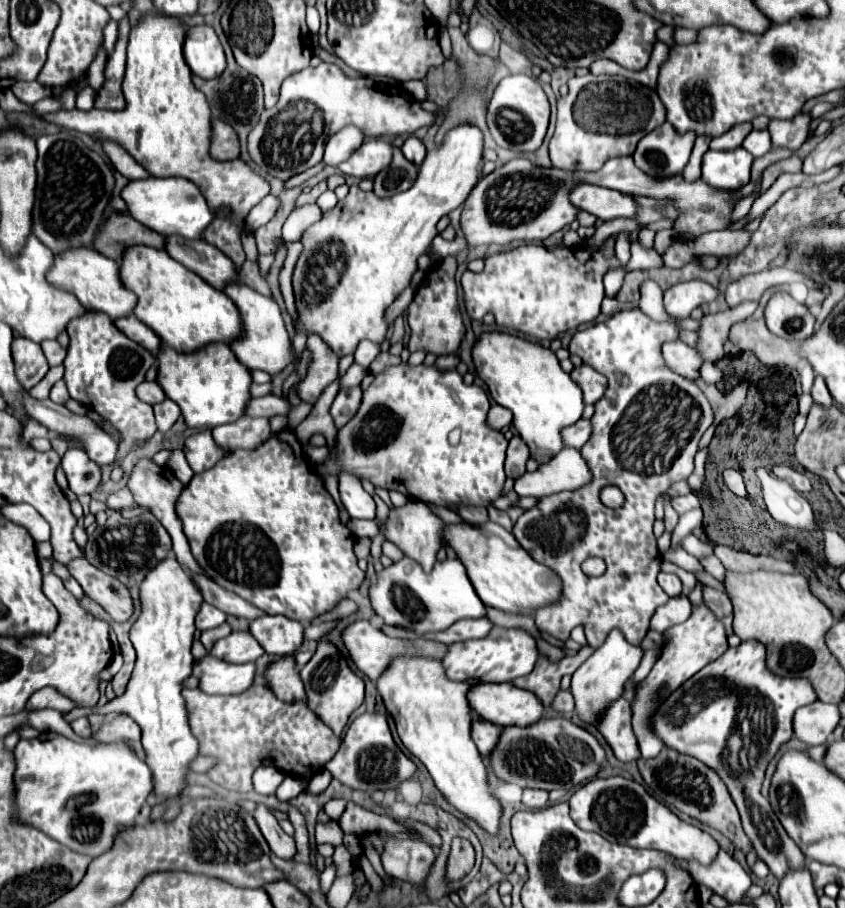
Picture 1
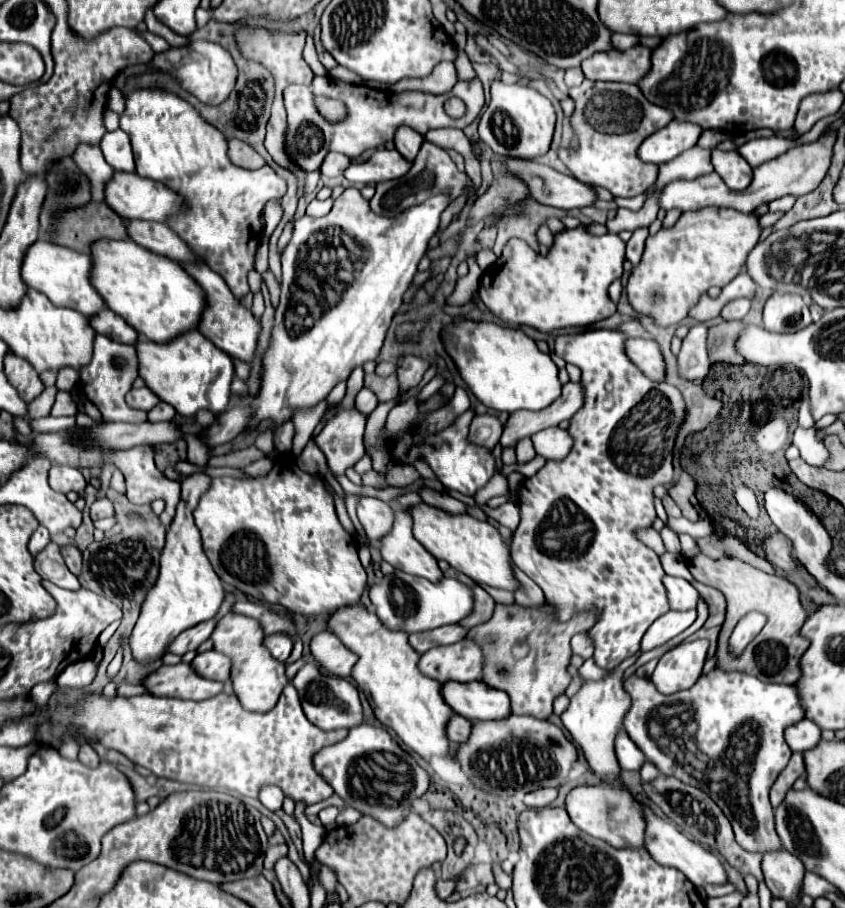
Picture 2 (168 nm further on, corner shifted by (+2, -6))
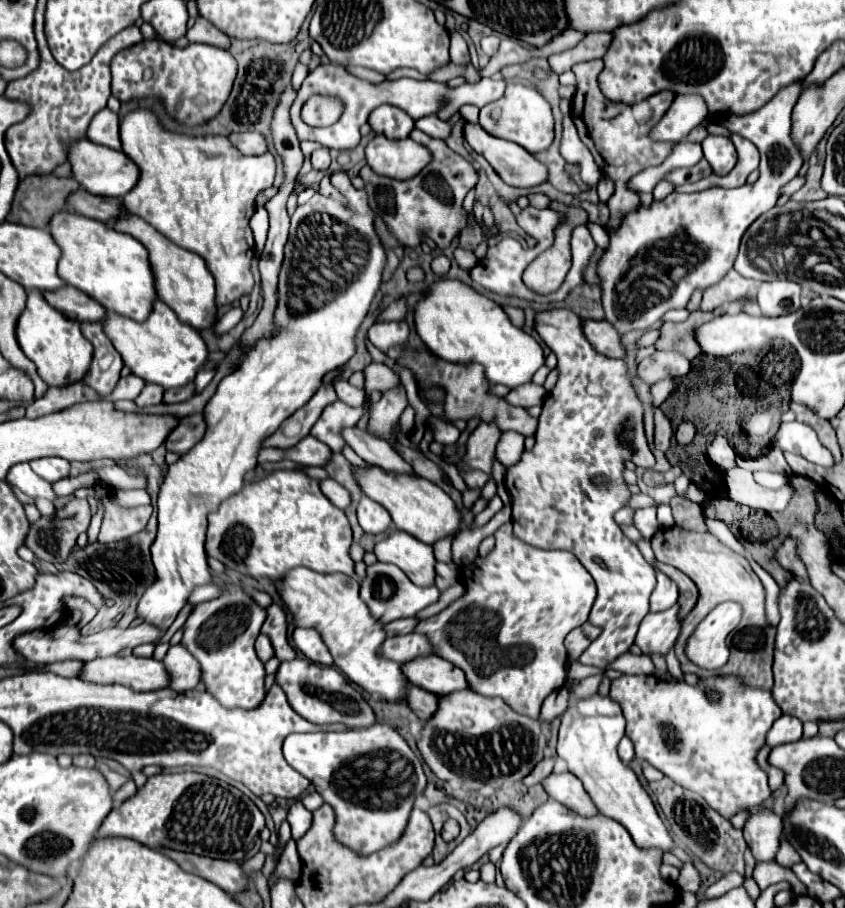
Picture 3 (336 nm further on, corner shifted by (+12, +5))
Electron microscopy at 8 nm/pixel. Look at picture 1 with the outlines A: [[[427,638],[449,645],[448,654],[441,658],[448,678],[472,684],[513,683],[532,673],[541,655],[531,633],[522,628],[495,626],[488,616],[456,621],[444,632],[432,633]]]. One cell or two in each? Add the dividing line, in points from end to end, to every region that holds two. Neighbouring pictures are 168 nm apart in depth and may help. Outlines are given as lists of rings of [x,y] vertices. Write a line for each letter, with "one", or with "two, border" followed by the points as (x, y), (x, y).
A: two, border (495, 627), (487, 635), (479, 639), (461, 640), (449, 646)

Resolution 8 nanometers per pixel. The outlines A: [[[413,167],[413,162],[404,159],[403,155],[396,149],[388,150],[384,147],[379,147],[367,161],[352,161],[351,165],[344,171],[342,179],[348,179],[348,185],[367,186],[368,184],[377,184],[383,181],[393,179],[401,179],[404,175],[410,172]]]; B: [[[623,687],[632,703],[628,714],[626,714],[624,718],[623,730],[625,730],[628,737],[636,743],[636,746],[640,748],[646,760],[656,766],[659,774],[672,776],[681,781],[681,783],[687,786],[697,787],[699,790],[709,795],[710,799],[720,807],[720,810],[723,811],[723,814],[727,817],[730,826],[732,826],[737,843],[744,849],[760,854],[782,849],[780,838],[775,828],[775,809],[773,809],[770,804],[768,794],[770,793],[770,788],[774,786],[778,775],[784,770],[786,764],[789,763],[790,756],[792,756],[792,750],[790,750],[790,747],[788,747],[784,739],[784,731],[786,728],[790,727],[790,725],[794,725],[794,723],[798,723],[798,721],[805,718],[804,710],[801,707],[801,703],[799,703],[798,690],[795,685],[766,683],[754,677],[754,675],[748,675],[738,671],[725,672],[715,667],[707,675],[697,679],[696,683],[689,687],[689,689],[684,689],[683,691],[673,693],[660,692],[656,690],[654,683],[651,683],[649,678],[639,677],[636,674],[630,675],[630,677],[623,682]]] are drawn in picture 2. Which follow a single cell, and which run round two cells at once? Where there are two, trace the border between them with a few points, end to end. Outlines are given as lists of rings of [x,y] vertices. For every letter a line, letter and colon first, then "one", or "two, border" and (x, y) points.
A: one
B: one

